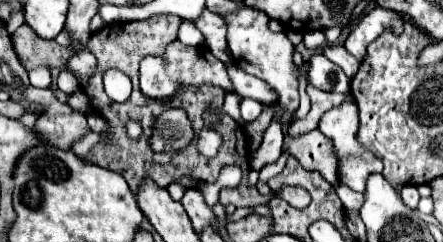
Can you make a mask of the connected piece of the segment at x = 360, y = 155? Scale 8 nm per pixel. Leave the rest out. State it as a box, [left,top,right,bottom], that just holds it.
[320,100,382,192]

